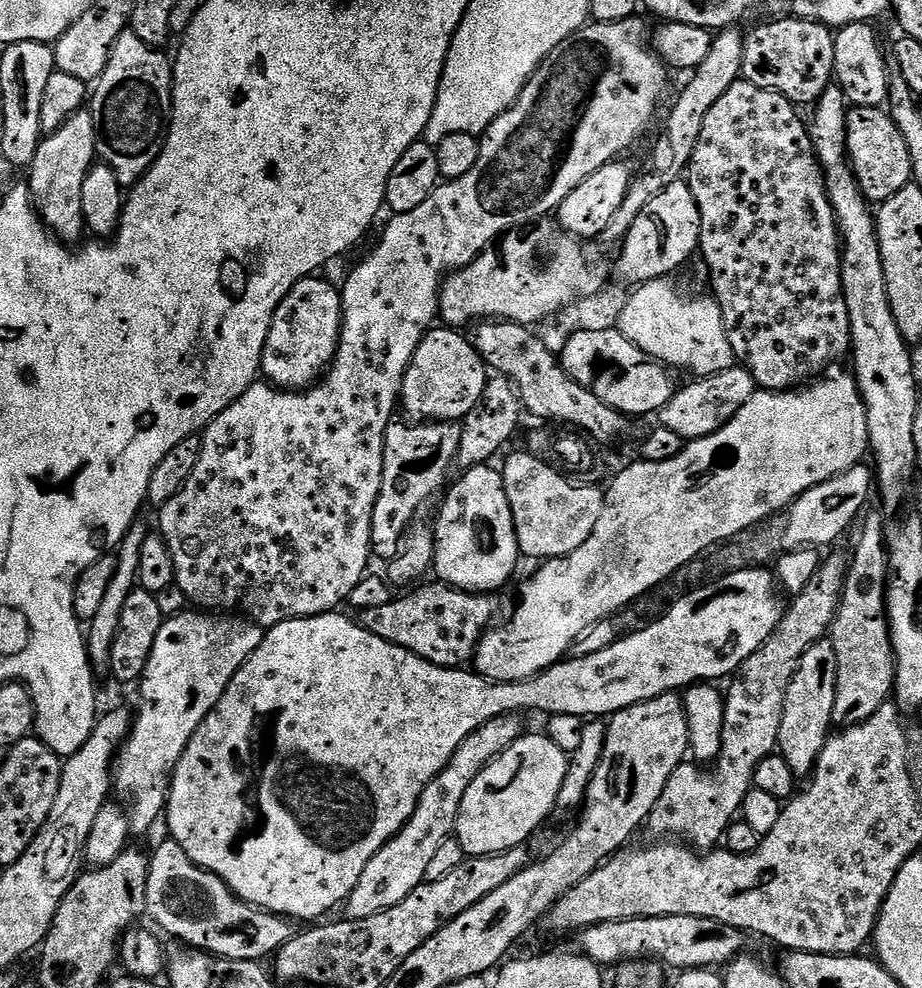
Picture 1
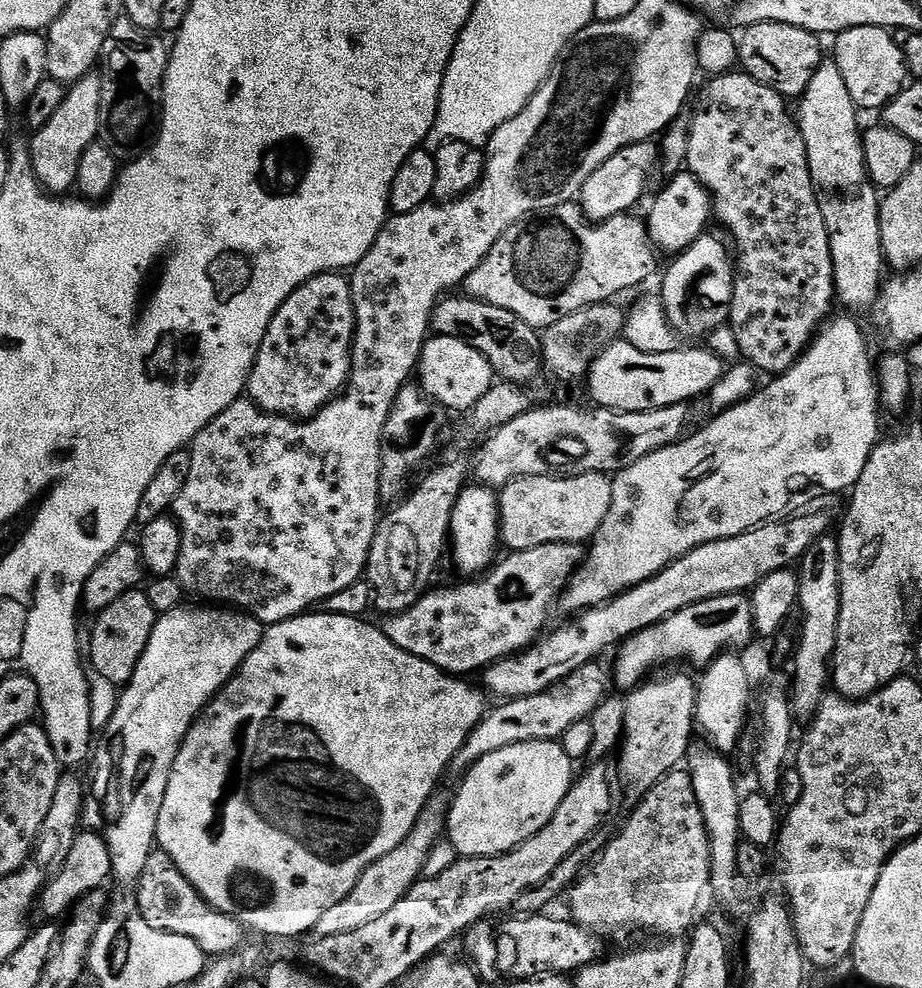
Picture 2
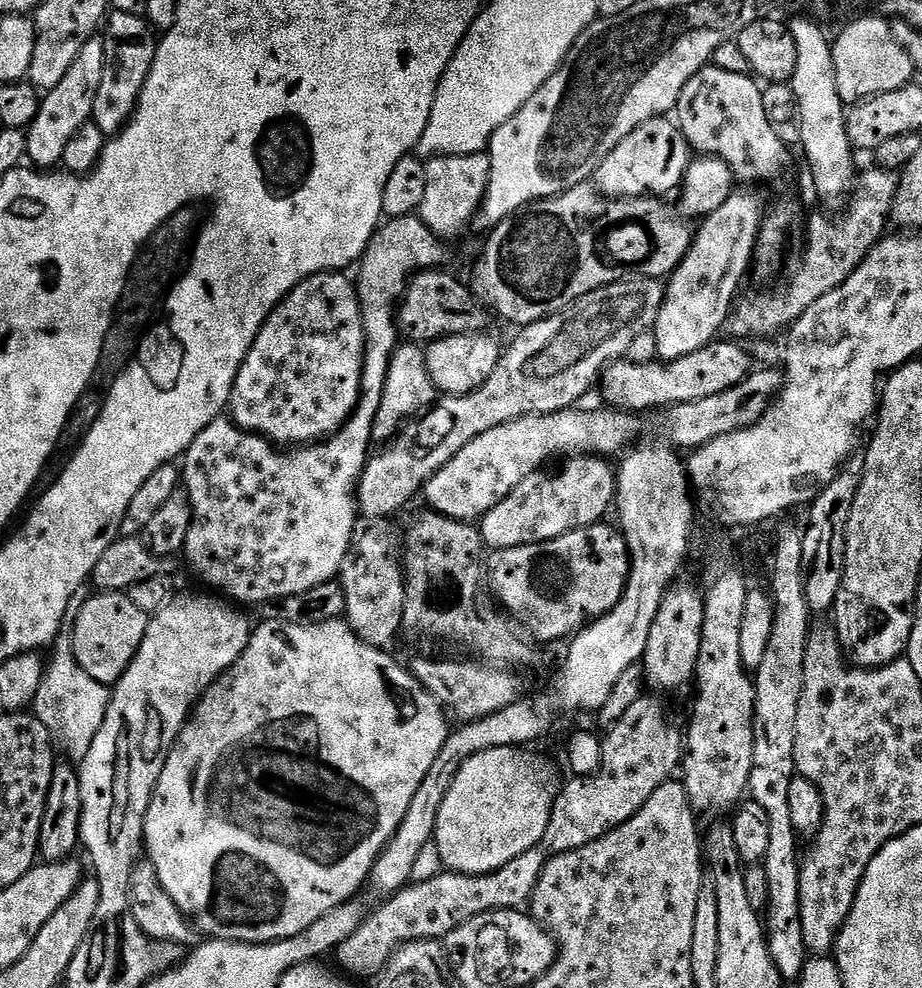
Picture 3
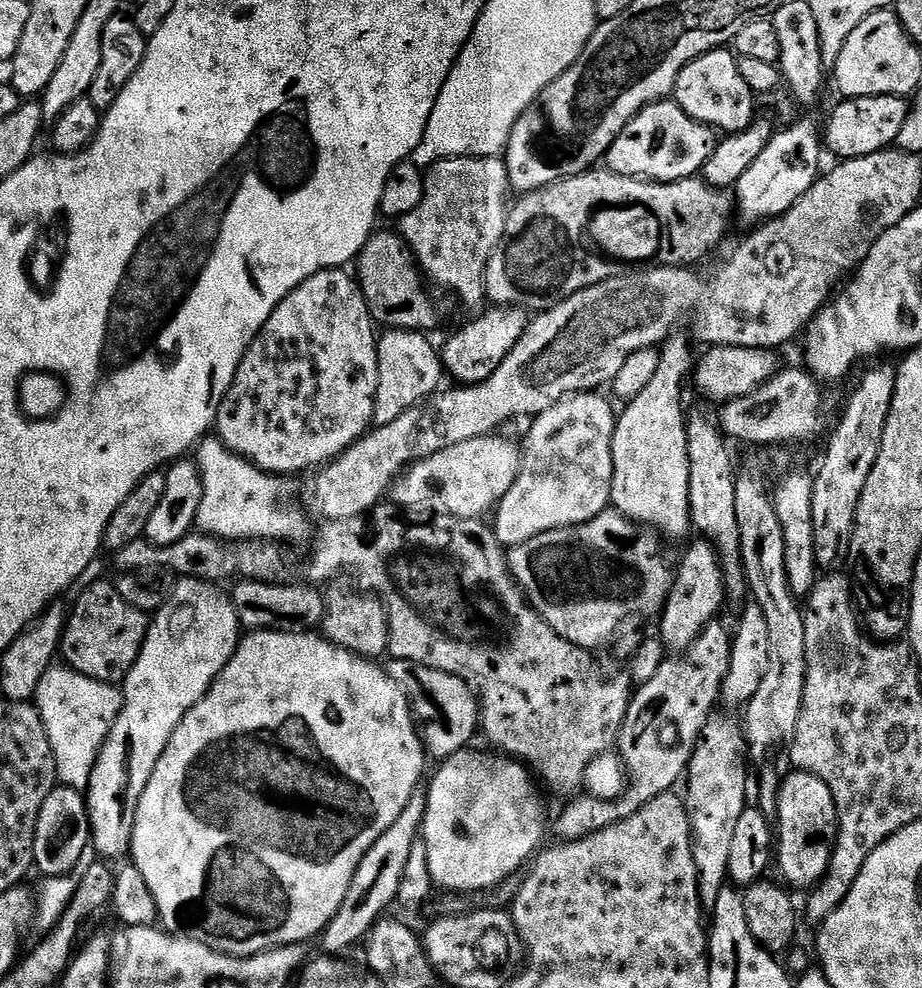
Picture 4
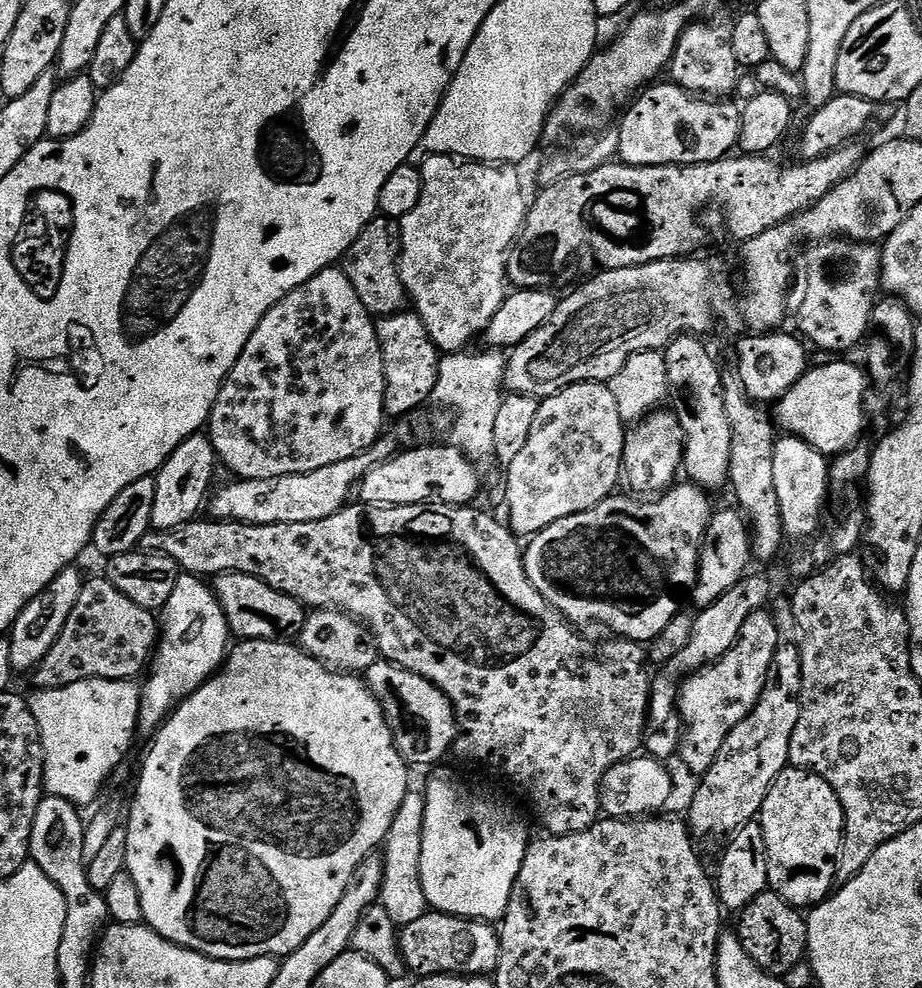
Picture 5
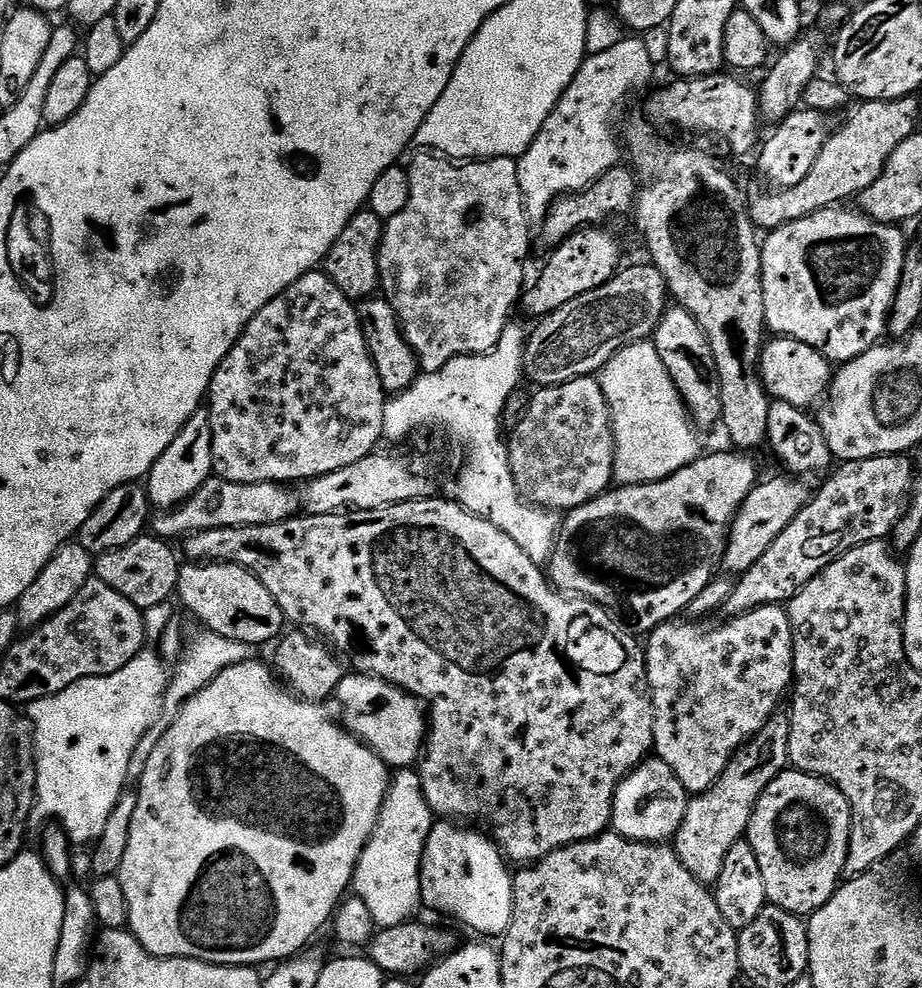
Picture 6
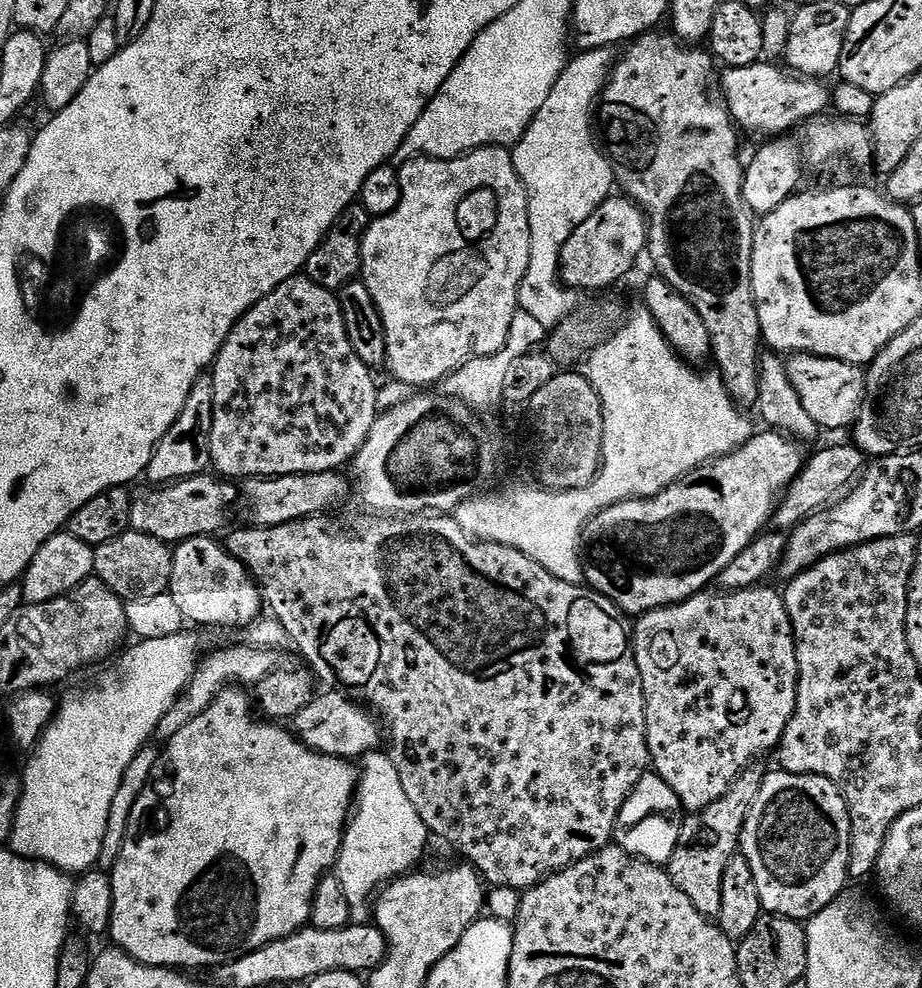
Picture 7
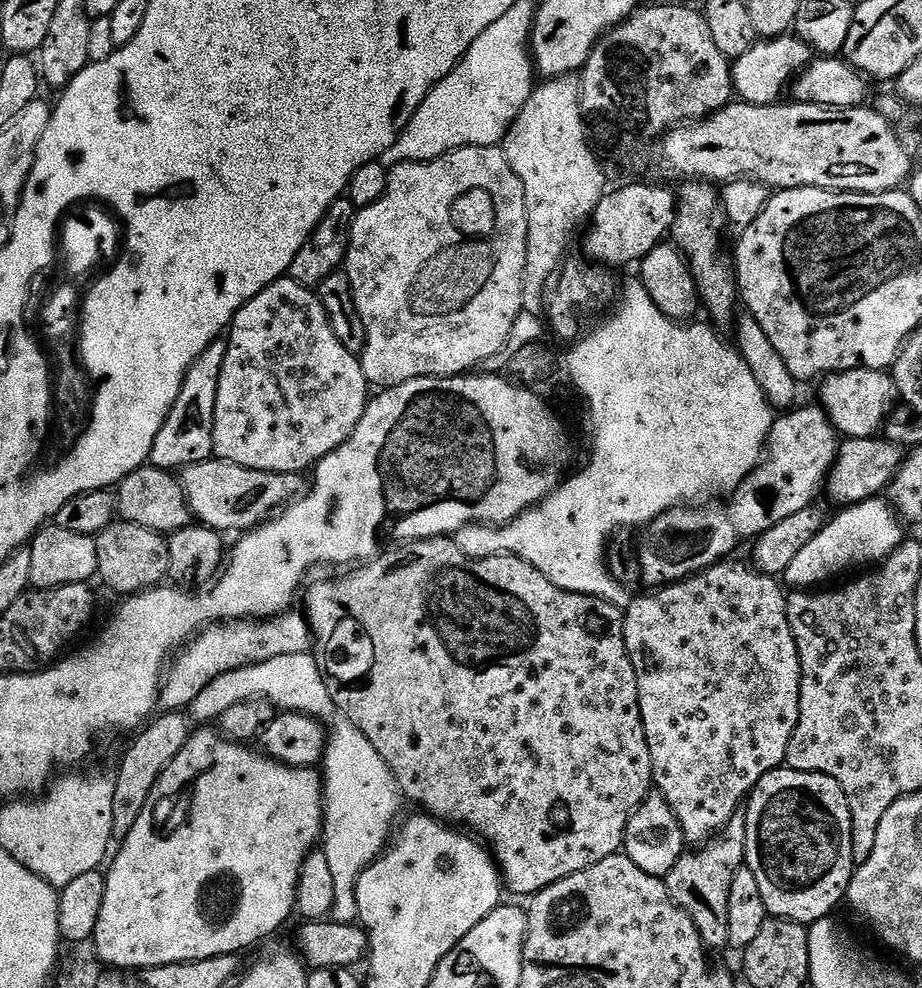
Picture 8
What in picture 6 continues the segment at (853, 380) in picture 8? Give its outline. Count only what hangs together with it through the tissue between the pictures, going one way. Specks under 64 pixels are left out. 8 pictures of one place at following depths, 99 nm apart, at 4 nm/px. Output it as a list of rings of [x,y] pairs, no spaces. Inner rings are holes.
[[[782,336],[765,343],[764,352],[760,356],[760,374],[764,389],[772,400],[790,402],[790,406],[812,410],[812,407],[815,409],[827,397],[828,390],[832,387],[834,365],[831,360],[818,354],[814,346],[806,346],[806,342]]]

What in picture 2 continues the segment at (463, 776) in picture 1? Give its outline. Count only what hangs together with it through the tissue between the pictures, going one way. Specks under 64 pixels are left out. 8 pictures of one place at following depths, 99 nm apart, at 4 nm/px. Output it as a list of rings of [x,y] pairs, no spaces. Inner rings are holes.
[[[433,795],[428,801],[423,814],[418,818],[414,830],[410,830],[408,837],[394,850],[390,850],[390,854],[378,858],[378,862],[369,866],[362,874],[362,878],[358,878],[354,890],[350,890],[350,894],[346,894],[346,898],[342,898],[338,906],[330,906],[330,910],[326,910],[322,918],[318,918],[314,929],[317,937],[330,938],[334,934],[350,934],[350,930],[358,930],[370,922],[375,922],[377,918],[382,918],[382,914],[386,914],[386,910],[394,910],[394,906],[398,906],[398,902],[403,900],[415,886],[416,881],[424,876],[424,863],[428,851],[446,832],[450,800],[447,795],[445,797],[440,795]]]

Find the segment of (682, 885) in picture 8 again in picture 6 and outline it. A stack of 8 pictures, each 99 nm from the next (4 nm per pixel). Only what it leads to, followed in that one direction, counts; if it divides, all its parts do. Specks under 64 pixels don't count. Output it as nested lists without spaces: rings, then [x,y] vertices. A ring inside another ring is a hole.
[[[771,716],[754,734],[751,740],[733,756],[731,762],[722,770],[718,782],[705,792],[693,795],[686,806],[685,817],[674,837],[674,847],[682,866],[698,878],[698,882],[715,885],[718,874],[722,874],[722,862],[730,854],[734,842],[745,839],[750,818],[756,809],[758,798],[789,767],[790,722],[788,716]]]

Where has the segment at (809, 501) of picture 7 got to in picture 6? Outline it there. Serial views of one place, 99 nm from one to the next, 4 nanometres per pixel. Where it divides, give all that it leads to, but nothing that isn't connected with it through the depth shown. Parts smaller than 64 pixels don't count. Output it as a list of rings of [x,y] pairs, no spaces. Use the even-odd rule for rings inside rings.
[[[788,474],[779,475],[773,480],[761,479],[732,519],[732,529],[728,531],[728,545],[724,548],[722,561],[723,571],[729,577],[738,578],[750,570],[750,566],[754,566],[754,562],[758,562],[758,558],[770,550],[770,542],[774,542],[774,538],[778,538],[778,534],[782,534],[782,530],[786,530],[792,519],[808,505],[810,488],[808,492],[804,485],[807,483]]]

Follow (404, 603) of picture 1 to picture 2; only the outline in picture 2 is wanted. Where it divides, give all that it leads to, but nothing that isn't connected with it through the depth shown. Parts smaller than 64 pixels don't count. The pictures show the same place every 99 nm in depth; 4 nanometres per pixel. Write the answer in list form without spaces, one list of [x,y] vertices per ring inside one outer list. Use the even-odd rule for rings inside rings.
[[[547,544],[512,552],[505,560],[497,559],[483,574],[465,579],[465,584],[457,588],[433,587],[404,612],[385,615],[382,627],[386,638],[390,638],[398,650],[406,650],[406,654],[414,654],[414,658],[422,658],[450,676],[471,677],[471,672],[479,673],[497,660],[515,656],[536,643],[541,633],[549,627],[548,615],[552,607],[557,607],[565,586],[573,572],[584,563],[585,555],[585,549],[579,544]]]

